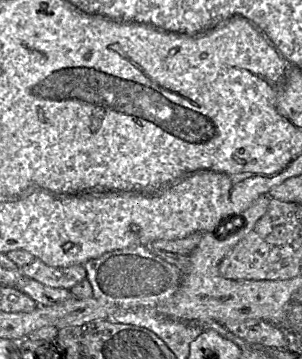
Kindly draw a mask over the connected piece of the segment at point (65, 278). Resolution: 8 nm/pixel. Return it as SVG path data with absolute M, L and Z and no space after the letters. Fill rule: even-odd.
M34 259L30 264L19 267L19 270L23 277L33 279L45 286L67 290L86 278L83 265L56 268L46 265L39 259Z

